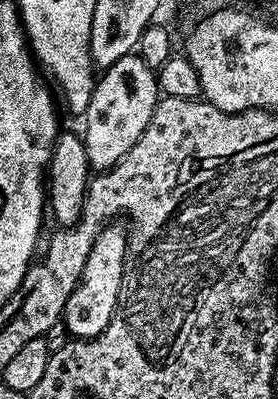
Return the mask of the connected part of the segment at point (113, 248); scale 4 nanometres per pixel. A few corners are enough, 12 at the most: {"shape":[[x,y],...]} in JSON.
{"shape":[[127,229],[96,233],[62,320],[91,340],[112,322]]}

